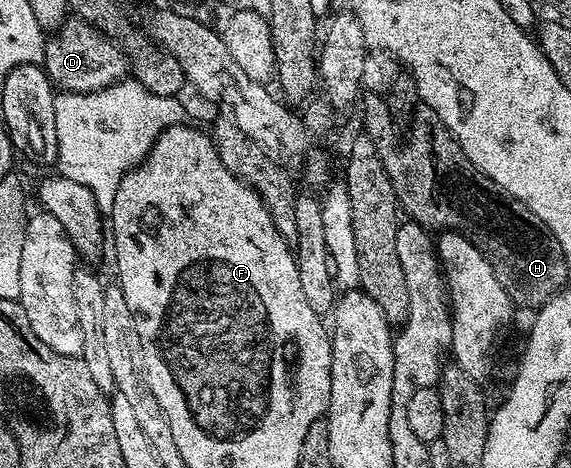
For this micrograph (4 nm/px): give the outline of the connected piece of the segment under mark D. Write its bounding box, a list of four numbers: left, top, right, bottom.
[44,18,127,92]

